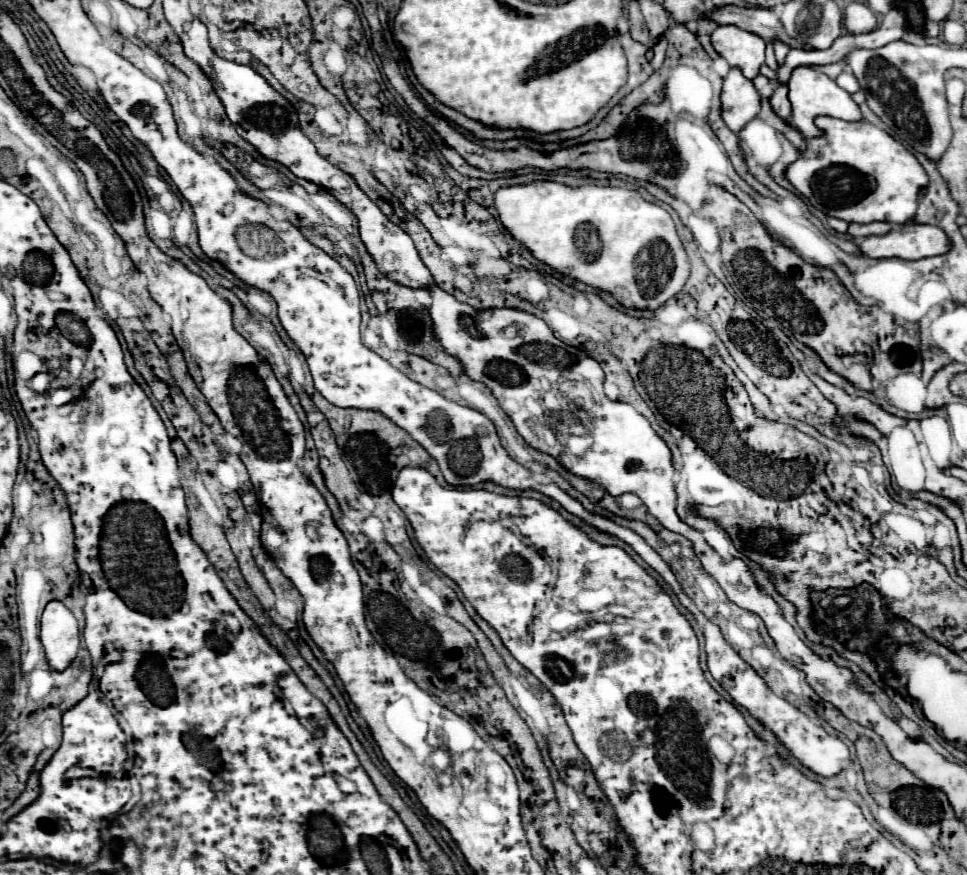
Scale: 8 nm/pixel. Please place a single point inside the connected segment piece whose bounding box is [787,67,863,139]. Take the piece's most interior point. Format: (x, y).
(812, 94)

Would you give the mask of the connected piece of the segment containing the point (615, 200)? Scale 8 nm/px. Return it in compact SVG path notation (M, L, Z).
M531 181L531 183L523 183L523 185L509 185L509 187L501 187L497 193L495 193L495 207L499 211L499 219L501 223L511 231L511 235L521 241L539 261L547 263L549 267L557 269L559 273L563 275L569 275L573 279L579 279L591 287L597 287L601 291L609 291L613 293L615 299L619 299L625 307L639 307L639 309L657 309L659 305L663 305L669 297L677 295L687 277L689 277L689 257L677 237L677 231L675 231L675 223L671 219L671 215L657 203L649 203L641 197L639 191L635 189L625 189L625 187L611 187L611 185L579 185L579 187L571 187L571 185L565 185L565 183L555 183L555 181Z

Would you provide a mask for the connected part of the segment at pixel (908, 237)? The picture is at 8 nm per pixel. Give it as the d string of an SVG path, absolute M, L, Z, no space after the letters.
M909 221L901 231L889 231L887 235L873 235L855 239L863 255L873 259L901 257L901 259L925 259L931 255L943 255L949 251L949 237L941 227L919 225Z

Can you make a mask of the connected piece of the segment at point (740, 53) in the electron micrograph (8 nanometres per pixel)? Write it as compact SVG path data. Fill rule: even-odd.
M719 25L711 43L719 55L723 55L731 67L739 67L747 79L759 75L759 67L765 63L767 41L757 33L739 29L737 25Z

